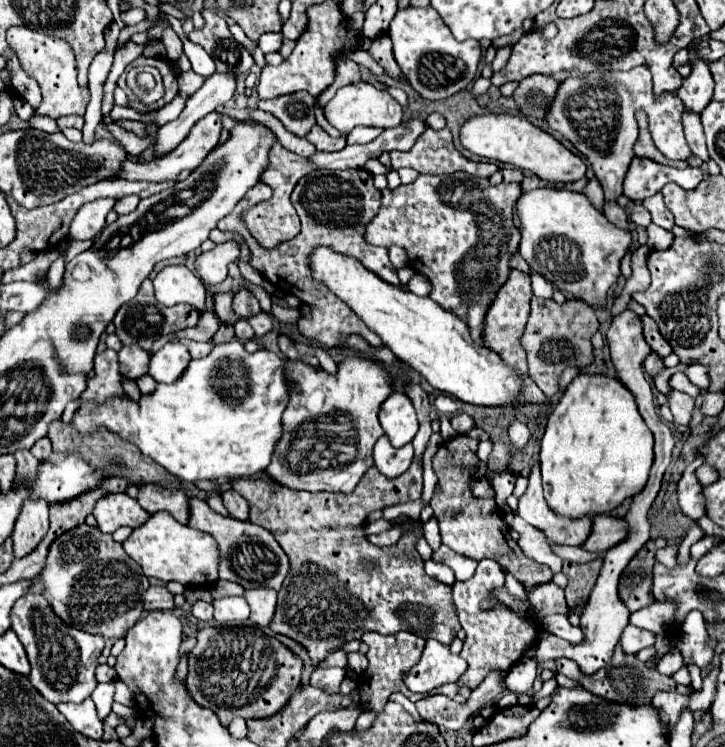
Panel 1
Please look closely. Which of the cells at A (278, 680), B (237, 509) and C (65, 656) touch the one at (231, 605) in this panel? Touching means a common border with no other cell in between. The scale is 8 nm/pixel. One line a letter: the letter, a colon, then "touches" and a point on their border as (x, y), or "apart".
A: touches (232, 626)
B: apart
C: apart

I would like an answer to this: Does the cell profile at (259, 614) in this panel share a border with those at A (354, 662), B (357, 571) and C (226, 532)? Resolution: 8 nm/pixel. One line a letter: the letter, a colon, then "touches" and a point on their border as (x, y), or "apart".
A: apart
B: touches (275, 609)
C: touches (263, 586)

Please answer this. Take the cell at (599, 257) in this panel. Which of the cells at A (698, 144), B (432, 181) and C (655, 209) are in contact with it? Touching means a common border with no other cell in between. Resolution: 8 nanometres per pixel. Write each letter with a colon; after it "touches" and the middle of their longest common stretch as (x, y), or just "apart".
A: apart
B: touches (519, 239)
C: apart

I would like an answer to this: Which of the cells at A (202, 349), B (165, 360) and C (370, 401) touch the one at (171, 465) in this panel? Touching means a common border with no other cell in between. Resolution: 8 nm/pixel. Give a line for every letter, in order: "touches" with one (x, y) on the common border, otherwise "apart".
A: touches (204, 355)
B: touches (178, 377)
C: touches (281, 414)

